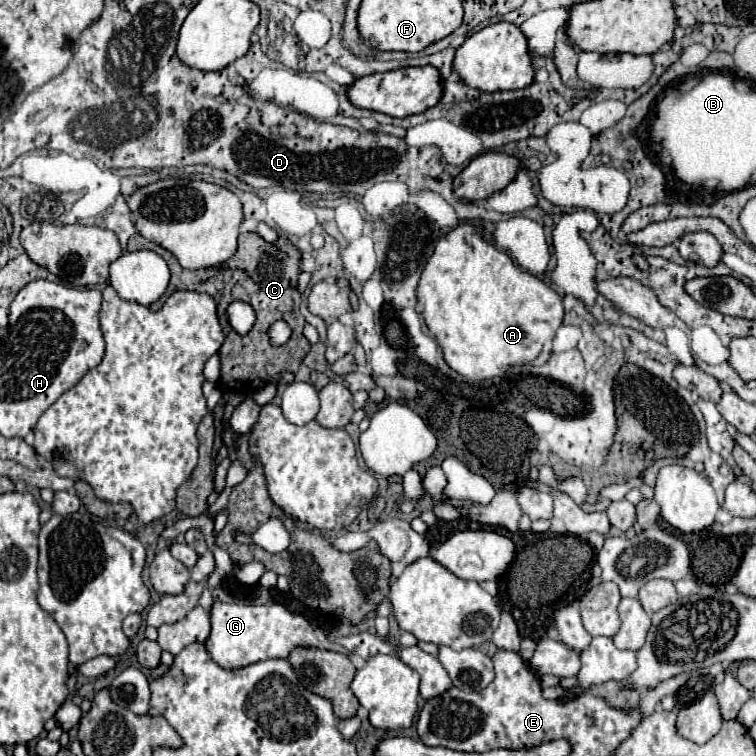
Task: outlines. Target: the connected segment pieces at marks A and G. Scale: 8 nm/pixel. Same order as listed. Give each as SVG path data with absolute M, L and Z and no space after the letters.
M461 223L439 237L433 255L421 273L417 285L417 301L423 307L421 315L431 335L435 335L443 349L445 363L459 375L467 377L468 382L474 383L506 376L515 377L513 367L534 365L529 361L537 359L541 351L551 349L555 331L563 321L561 297L539 277L515 267L511 257L491 245L483 237L483 229L471 223Z
M215 601L211 607L211 633L205 641L205 649L213 661L225 669L239 669L257 661L287 657L291 649L299 645L309 647L327 647L313 635L313 627L303 615L291 613L279 603L271 605L239 605Z

